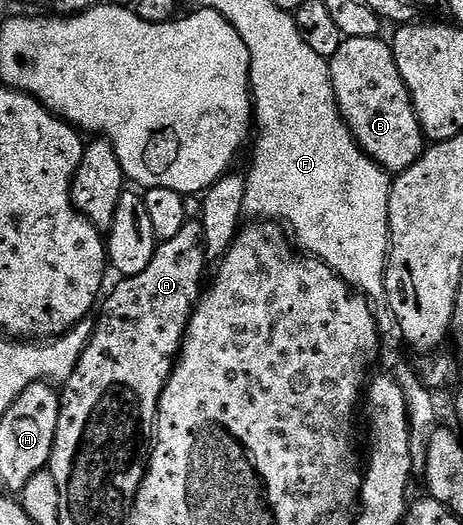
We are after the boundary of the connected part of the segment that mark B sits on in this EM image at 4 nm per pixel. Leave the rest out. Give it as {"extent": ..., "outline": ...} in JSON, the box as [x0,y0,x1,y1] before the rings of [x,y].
{"extent":[327,37,427,173],"outline":[[[381,37],[342,38],[339,53],[335,53],[335,57],[331,57],[327,62],[331,73],[331,85],[337,98],[337,108],[341,111],[341,120],[349,127],[350,133],[366,155],[371,156],[384,171],[396,173],[411,169],[411,165],[419,161],[419,157],[425,152],[427,140],[421,123],[417,120],[417,110],[411,93],[393,56],[392,46],[383,40]]]}

